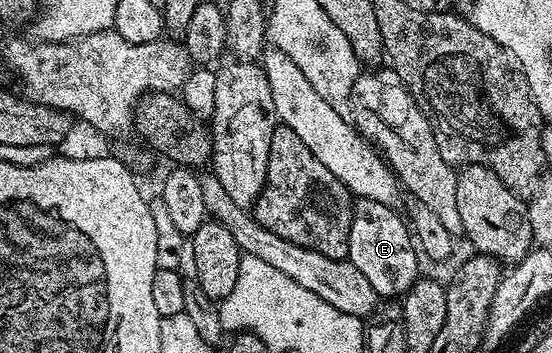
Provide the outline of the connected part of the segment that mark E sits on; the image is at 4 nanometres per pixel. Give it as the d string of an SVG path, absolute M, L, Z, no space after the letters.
M358 198L353 205L353 220L349 234L347 259L363 272L379 297L404 296L419 278L417 272L418 248L411 234L410 224L396 215L394 208L379 201Z

